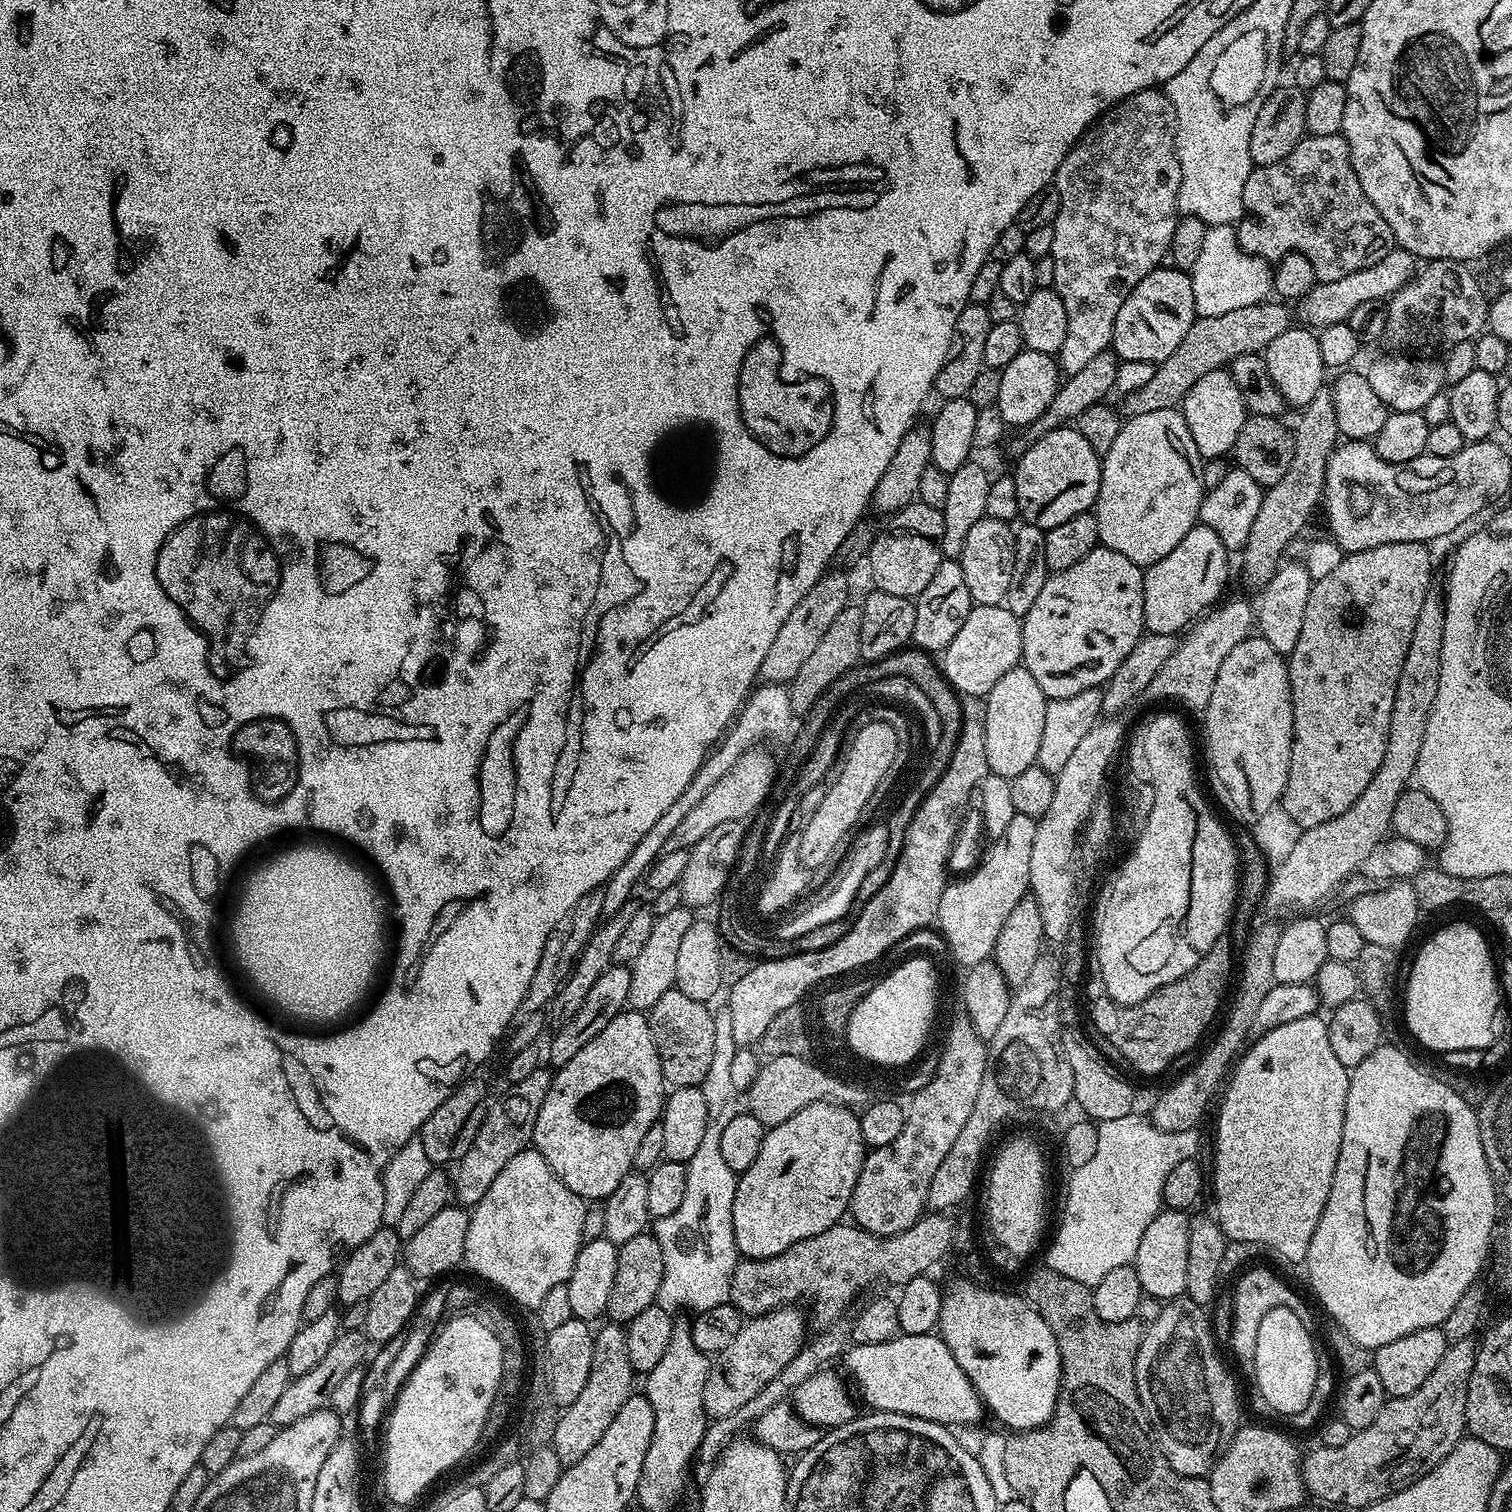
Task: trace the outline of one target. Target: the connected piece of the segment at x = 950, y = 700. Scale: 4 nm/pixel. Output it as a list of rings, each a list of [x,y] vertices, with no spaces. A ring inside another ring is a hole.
[[[905,646],[898,652],[892,652],[889,656],[883,656],[882,659],[875,662],[865,663],[863,666],[857,666],[851,672],[847,672],[845,676],[840,676],[824,691],[822,695],[814,702],[814,706],[810,706],[810,710],[803,713],[804,720],[795,729],[796,737],[792,740],[792,745],[788,748],[788,757],[782,760],[776,773],[775,783],[791,785],[795,781],[799,771],[804,767],[805,760],[811,756],[816,749],[816,742],[820,739],[820,733],[828,727],[830,721],[833,719],[836,707],[847,698],[851,692],[859,693],[865,687],[878,681],[883,681],[890,677],[902,677],[911,680],[926,698],[930,700],[934,710],[937,711],[938,718],[941,724],[941,734],[938,738],[937,748],[932,751],[931,755],[927,757],[926,762],[932,765],[932,772],[924,768],[928,776],[936,776],[936,772],[944,772],[946,766],[950,766],[950,758],[956,749],[958,742],[958,734],[962,730],[962,697],[959,692],[953,688],[952,683],[944,677],[944,669],[939,663],[934,661],[933,653],[925,652],[922,648],[915,646]]]

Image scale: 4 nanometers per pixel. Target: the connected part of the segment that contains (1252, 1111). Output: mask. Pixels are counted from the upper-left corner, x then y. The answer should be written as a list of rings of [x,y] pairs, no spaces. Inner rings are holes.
[[[1319,1015],[1307,1016],[1286,1022],[1286,1026],[1278,1026],[1259,1038],[1251,1041],[1250,1047],[1235,1061],[1230,1075],[1222,1088],[1219,1097],[1220,1113],[1216,1116],[1216,1153],[1210,1164],[1210,1192],[1216,1195],[1214,1215],[1220,1222],[1220,1229],[1229,1241],[1240,1244],[1257,1244],[1260,1248],[1269,1248],[1277,1252],[1284,1260],[1292,1264],[1303,1265],[1308,1259],[1310,1238],[1314,1238],[1314,1230],[1318,1226],[1318,1218],[1322,1218],[1322,1210],[1326,1210],[1326,1198],[1330,1198],[1330,1190],[1334,1182],[1334,1170],[1338,1166],[1338,1154],[1342,1146],[1342,1126],[1346,1114],[1346,1094],[1348,1093],[1349,1069],[1338,1062],[1334,1049],[1330,1046],[1328,1026]]]

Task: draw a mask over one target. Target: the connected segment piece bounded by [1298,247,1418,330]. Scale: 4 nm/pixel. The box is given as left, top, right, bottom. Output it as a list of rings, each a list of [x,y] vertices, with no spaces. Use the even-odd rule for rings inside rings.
[[[1394,247],[1382,262],[1370,266],[1366,270],[1358,270],[1354,274],[1346,274],[1346,278],[1337,280],[1325,280],[1318,282],[1304,295],[1303,300],[1299,301],[1300,316],[1305,325],[1319,330],[1328,324],[1343,324],[1354,313],[1358,306],[1365,305],[1366,302],[1376,300],[1379,302],[1387,301],[1406,282],[1410,282],[1418,271],[1418,261],[1406,250]]]

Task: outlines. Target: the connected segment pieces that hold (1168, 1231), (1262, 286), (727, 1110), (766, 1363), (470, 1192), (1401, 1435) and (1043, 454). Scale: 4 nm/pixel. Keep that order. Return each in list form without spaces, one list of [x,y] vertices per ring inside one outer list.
[[[1164,1208],[1146,1226],[1146,1234],[1142,1234],[1142,1242],[1138,1242],[1138,1254],[1134,1267],[1138,1274],[1138,1282],[1142,1286],[1145,1297],[1167,1302],[1183,1297],[1186,1293],[1186,1257],[1190,1242],[1190,1216],[1188,1212],[1179,1212],[1173,1208]]]
[[[1233,225],[1209,227],[1202,242],[1202,251],[1198,254],[1198,262],[1194,262],[1190,269],[1197,317],[1227,314],[1230,310],[1242,310],[1242,306],[1265,303],[1273,295],[1273,271],[1269,261],[1242,250]]]
[[[726,1010],[717,1011],[714,1015],[714,1059],[710,1061],[710,1070],[706,1070],[706,1078],[698,1087],[706,1098],[706,1134],[698,1145],[694,1158],[687,1163],[686,1195],[682,1197],[682,1206],[674,1210],[674,1214],[659,1217],[654,1224],[654,1234],[658,1238],[658,1246],[662,1246],[664,1273],[662,1286],[658,1286],[656,1304],[662,1310],[676,1314],[679,1308],[689,1308],[692,1314],[714,1310],[714,1306],[729,1303],[730,1282],[738,1263],[738,1253],[734,1242],[734,1194],[738,1174],[726,1166],[722,1159],[722,1130],[742,1110],[742,1094],[730,1075],[730,1062],[734,1062],[734,1054],[738,1045],[734,1042],[734,1029],[730,1023],[730,1014]]]
[[[796,1306],[775,1308],[764,1316],[755,1316],[741,1323],[738,1338],[734,1338],[734,1342],[730,1342],[730,1346],[711,1361],[704,1391],[705,1416],[717,1420],[726,1418],[726,1414],[734,1414],[741,1406],[746,1406],[746,1402],[766,1386],[766,1382],[786,1370],[790,1358],[799,1354],[806,1343],[806,1316],[800,1310]]]
[[[537,1070],[522,1082],[511,1085],[509,1092],[497,1104],[495,1101],[489,1107],[478,1134],[474,1134],[470,1150],[466,1150],[455,1169],[456,1174],[454,1172],[454,1196],[456,1200],[461,1200],[457,1200],[461,1205],[475,1206],[482,1202],[486,1190],[490,1190],[494,1178],[498,1178],[499,1172],[502,1171],[502,1166],[506,1166],[506,1162],[510,1162],[514,1154],[532,1144],[534,1122],[538,1122],[538,1110],[542,1110],[542,1102],[552,1085],[553,1073],[544,1071]]]
[[[1475,1339],[1451,1341],[1446,1354],[1442,1354],[1442,1362],[1434,1366],[1434,1374],[1430,1374],[1430,1378],[1426,1378],[1426,1382],[1414,1390],[1414,1394],[1385,1399],[1375,1422],[1365,1428],[1355,1429],[1350,1442],[1333,1448],[1316,1446],[1309,1456],[1307,1453],[1300,1466],[1307,1495],[1317,1496],[1328,1504],[1345,1504],[1348,1508],[1362,1510],[1367,1504],[1378,1502],[1390,1494],[1398,1494],[1398,1490],[1406,1490],[1406,1486],[1430,1474],[1430,1470],[1434,1470],[1434,1466],[1438,1466],[1438,1462],[1442,1462],[1450,1450],[1454,1450],[1456,1443],[1465,1439],[1466,1394],[1470,1386],[1470,1374],[1474,1370],[1477,1347]]]
[[[1076,426],[1055,428],[1038,438],[1015,461],[1019,519],[1045,530],[1062,526],[1095,505],[1100,489],[1102,458]]]

